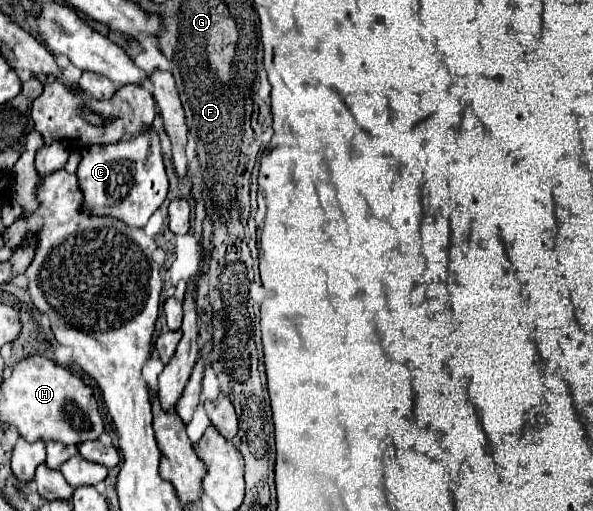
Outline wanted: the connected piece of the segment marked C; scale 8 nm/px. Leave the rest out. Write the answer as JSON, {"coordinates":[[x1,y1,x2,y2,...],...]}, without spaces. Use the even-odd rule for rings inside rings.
{"coordinates":[[144,130,136,138,118,144,92,144,80,150,80,156,76,176,84,194,82,212,88,216,110,216,126,222,130,228,144,228,168,192,168,176,160,168,162,152,156,130]]}

